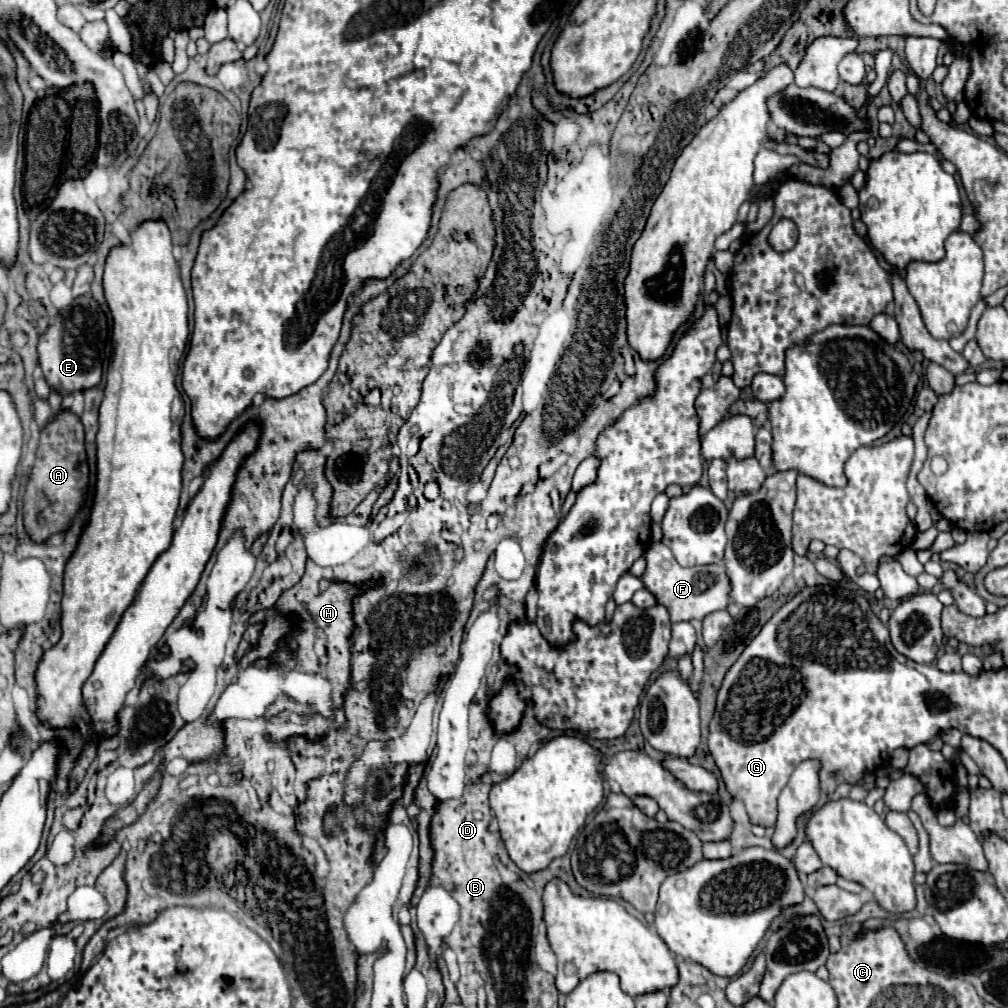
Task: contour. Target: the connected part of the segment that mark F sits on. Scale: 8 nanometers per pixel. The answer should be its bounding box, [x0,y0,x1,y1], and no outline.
[642,542,732,622]

